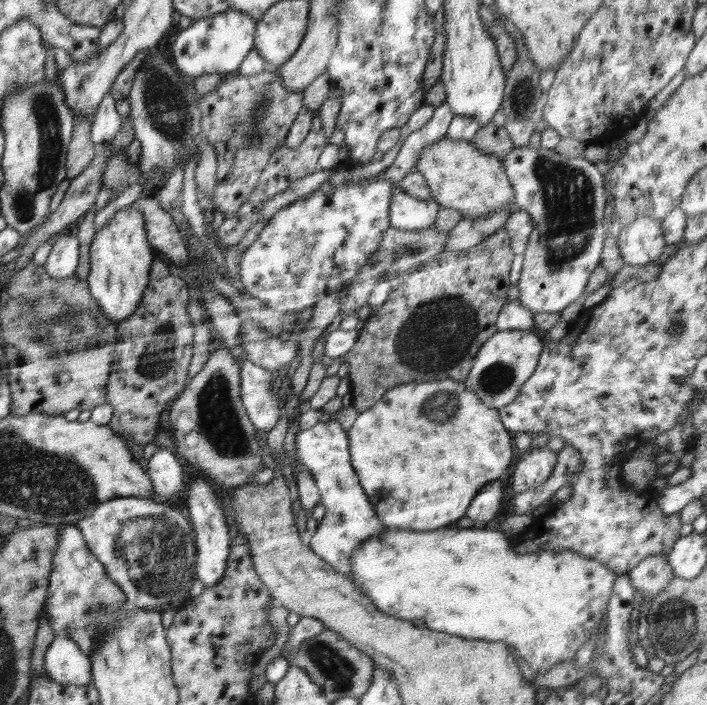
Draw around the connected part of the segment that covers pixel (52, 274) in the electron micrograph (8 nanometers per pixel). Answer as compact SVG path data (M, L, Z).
M63 233L58 241L53 244L48 260L46 260L43 268L49 278L60 280L75 276L78 264L78 238Z

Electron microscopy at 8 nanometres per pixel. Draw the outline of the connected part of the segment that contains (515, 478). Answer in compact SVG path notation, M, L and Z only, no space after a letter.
M548 445L526 451L512 474L512 488L515 494L541 486L552 474L556 461L557 454Z

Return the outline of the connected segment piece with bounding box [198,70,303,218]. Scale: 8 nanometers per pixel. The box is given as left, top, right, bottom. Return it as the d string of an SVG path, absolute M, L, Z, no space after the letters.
M278 70L263 76L231 74L198 101L201 114L201 136L207 140L217 154L217 162L228 162L230 170L215 188L214 201L224 218L232 217L248 199L256 187L262 169L270 155L284 144L286 136L297 114L303 107L303 92L292 92L282 84Z

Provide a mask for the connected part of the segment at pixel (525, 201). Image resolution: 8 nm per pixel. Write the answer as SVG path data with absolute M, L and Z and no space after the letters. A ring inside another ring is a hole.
M514 147L500 158L502 166L514 189L514 209L522 209L532 217L534 231L523 252L521 276L515 284L520 294L518 301L533 314L558 314L584 293L592 272L599 268L604 241L603 215L606 199L603 172L583 156L566 158L554 149Z

